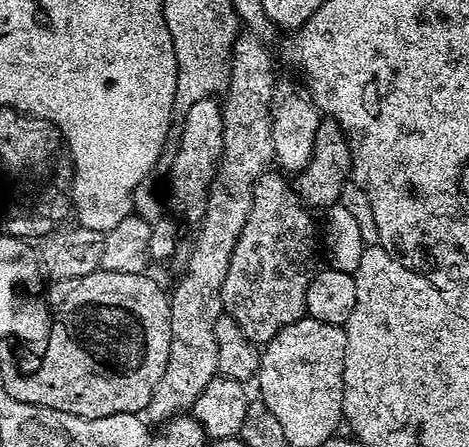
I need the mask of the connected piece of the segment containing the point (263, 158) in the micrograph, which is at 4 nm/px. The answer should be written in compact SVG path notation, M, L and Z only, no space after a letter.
M249 32L239 33L234 41L234 50L230 54L230 82L226 85L224 97L220 105L224 116L224 148L222 159L218 161L218 171L210 185L210 195L206 201L206 211L201 222L197 223L198 235L194 238L194 247L190 250L190 259L186 262L186 271L182 279L169 295L170 300L170 351L168 364L164 368L164 376L160 376L160 384L156 384L156 392L152 392L152 400L148 400L144 411L147 423L161 424L171 418L185 415L193 407L194 402L208 388L208 384L218 374L216 364L216 320L224 313L222 308L222 285L228 272L228 264L232 260L232 252L236 248L236 240L244 228L244 220L248 220L248 212L252 208L256 180L267 169L269 162L275 161L272 144L272 107L276 101L274 94L274 60L263 39Z

